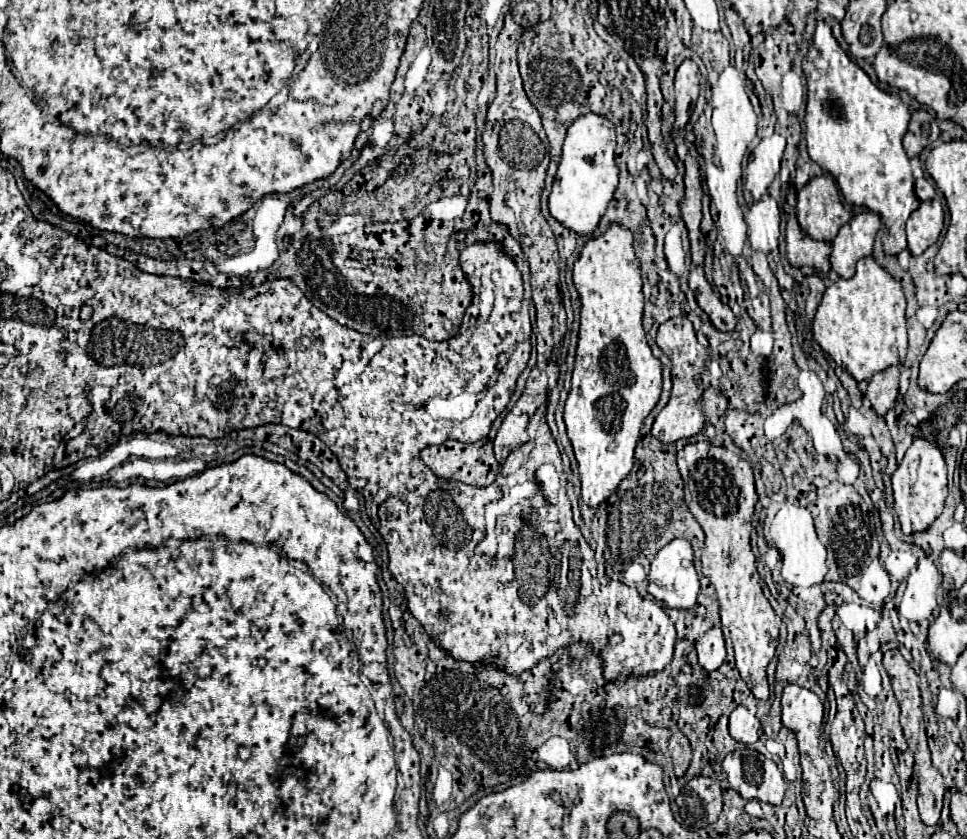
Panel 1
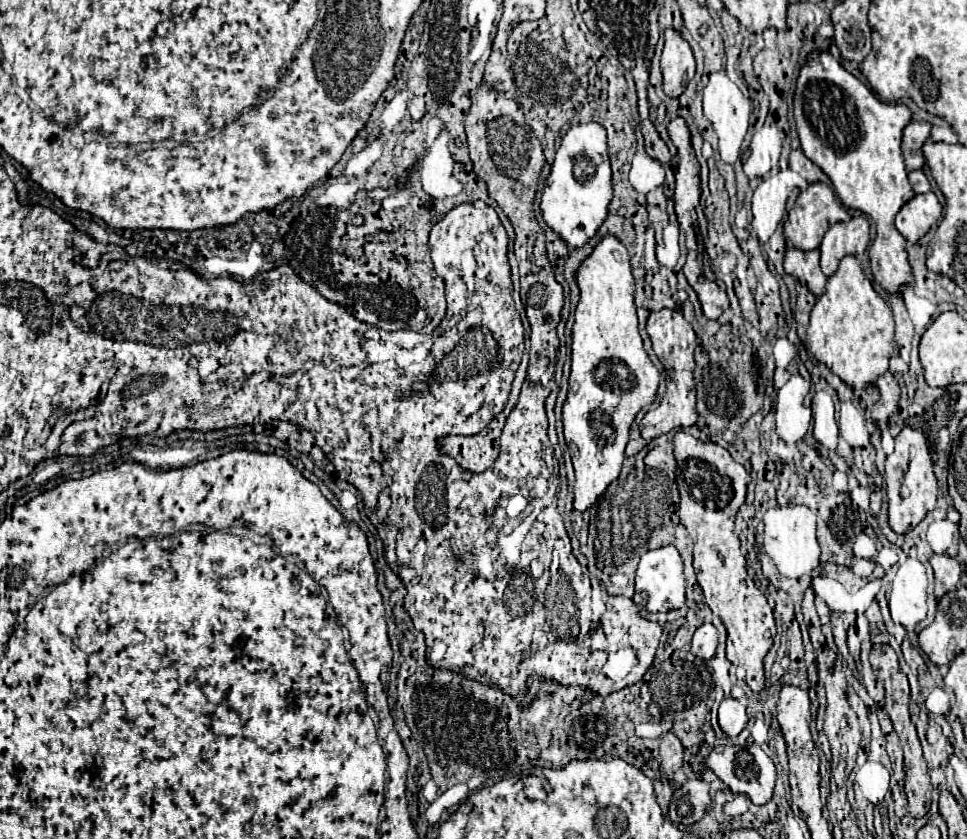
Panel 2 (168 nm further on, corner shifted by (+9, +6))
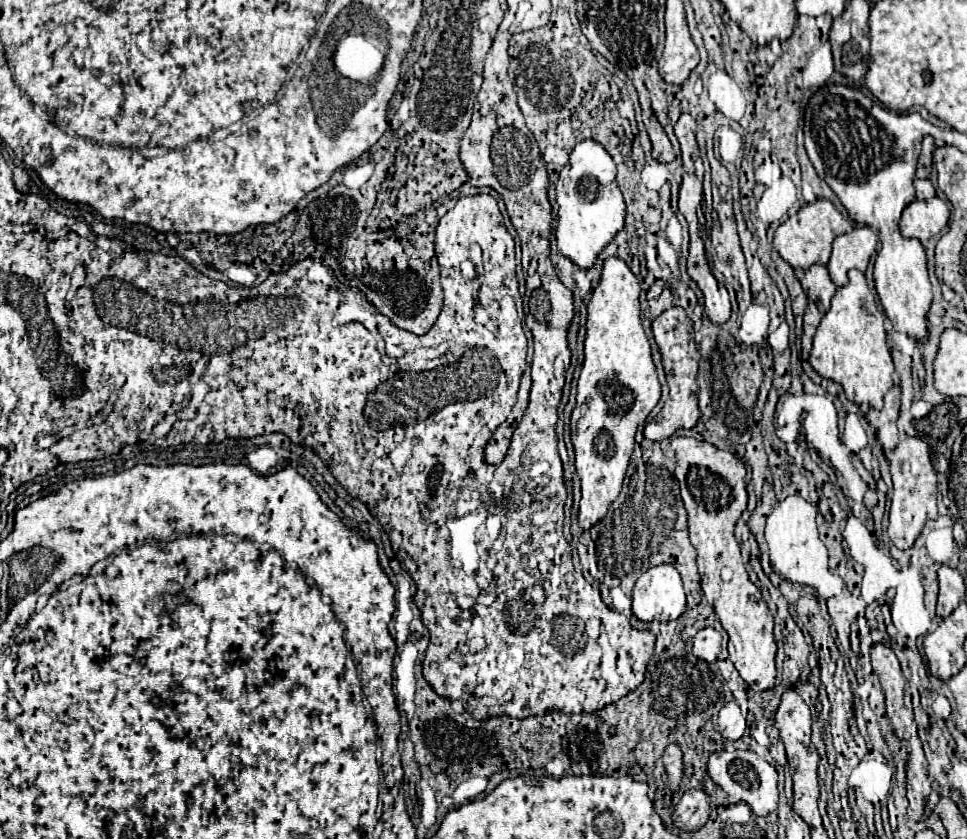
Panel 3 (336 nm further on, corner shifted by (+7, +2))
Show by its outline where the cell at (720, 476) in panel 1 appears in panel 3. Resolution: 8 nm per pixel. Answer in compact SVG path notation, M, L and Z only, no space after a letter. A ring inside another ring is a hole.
M676 436L672 438L676 452L676 478L680 482L682 502L688 510L690 542L698 552L698 570L702 576L702 590L706 600L714 606L714 612L728 632L730 660L740 676L754 692L774 688L776 678L776 642L774 642L774 618L760 596L760 590L750 582L740 556L740 544L734 538L734 526L748 504L744 484L744 464L726 450L716 448L710 442Z

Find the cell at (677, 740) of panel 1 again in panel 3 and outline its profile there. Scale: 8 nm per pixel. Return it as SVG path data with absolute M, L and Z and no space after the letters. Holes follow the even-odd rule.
M670 744L664 752L664 768L668 774L668 786L682 782L682 750L678 744Z

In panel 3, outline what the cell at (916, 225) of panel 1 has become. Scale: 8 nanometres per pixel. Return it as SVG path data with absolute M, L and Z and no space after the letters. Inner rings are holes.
M938 196L932 200L914 200L902 212L900 232L906 238L918 238L922 244L926 244L932 236L940 234L942 228L946 228L948 218L950 210Z

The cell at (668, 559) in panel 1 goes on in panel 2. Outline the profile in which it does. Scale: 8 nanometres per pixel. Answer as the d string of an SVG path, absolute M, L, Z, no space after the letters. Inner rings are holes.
M676 546L648 550L636 570L636 590L648 594L648 612L668 612L684 604L684 564Z

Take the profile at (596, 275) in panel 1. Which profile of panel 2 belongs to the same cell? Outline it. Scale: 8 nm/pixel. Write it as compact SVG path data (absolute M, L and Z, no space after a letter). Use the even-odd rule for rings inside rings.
M612 234L602 236L602 240L594 246L592 254L578 266L576 282L580 288L580 302L576 308L576 322L572 330L572 372L568 380L568 396L562 406L562 424L576 474L574 508L578 512L584 512L598 500L600 494L606 492L610 482L618 478L624 462L624 448L628 442L630 426L636 414L654 402L660 374L654 362L648 358L642 346L642 338L638 334L638 320L634 308L634 278L630 272L630 256L626 246Z

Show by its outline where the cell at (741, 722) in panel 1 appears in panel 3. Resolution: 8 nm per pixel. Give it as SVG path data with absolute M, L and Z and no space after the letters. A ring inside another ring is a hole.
M736 700L728 702L722 710L720 710L720 718L718 718L718 726L720 732L726 740L738 740L744 734L746 728L746 718L740 712L740 706Z

